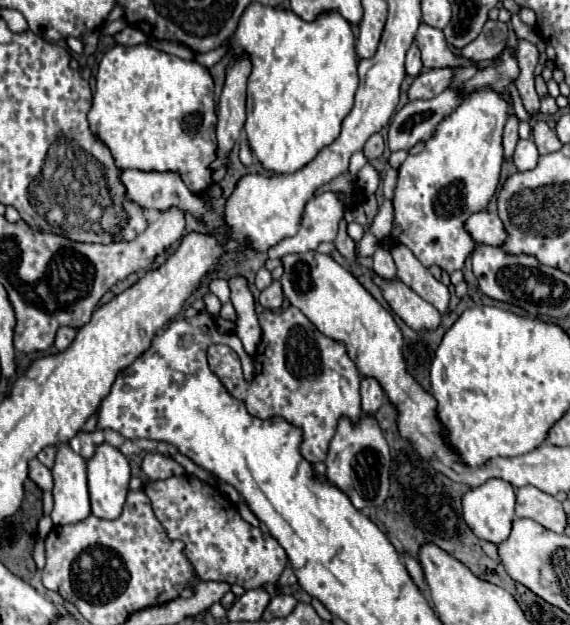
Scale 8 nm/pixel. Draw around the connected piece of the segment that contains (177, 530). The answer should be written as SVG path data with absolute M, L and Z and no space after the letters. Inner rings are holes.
M168 477L146 481L144 493L152 501L152 509L166 529L170 539L186 543L184 555L188 557L194 573L202 581L238 583L244 589L256 589L266 583L276 583L286 567L286 553L272 535L264 535L260 527L246 523L234 509L232 501L218 493L212 485L184 477Z

